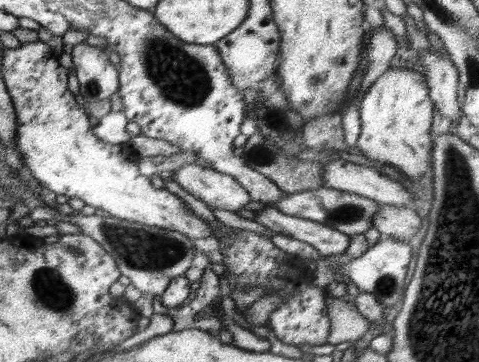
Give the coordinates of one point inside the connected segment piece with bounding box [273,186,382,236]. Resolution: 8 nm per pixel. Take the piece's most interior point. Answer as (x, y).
(346, 211)

